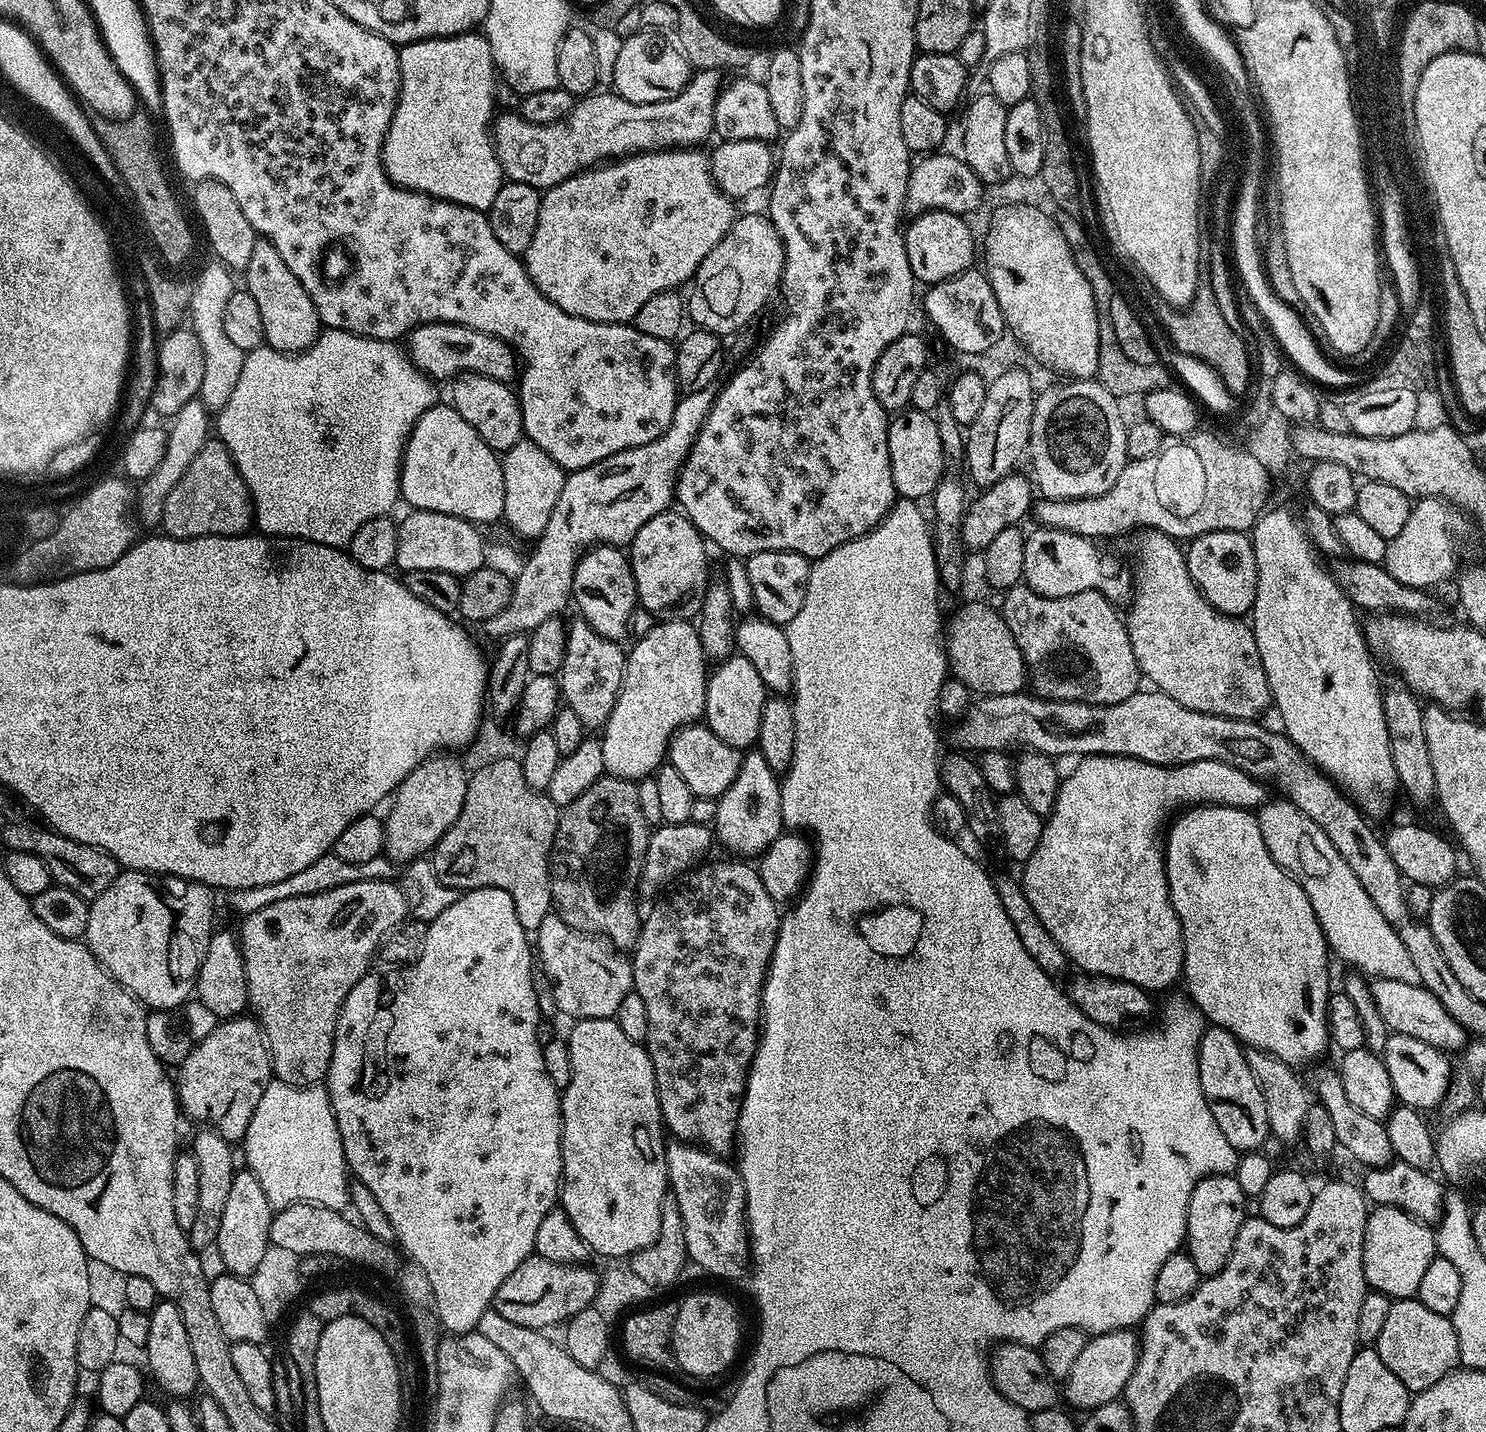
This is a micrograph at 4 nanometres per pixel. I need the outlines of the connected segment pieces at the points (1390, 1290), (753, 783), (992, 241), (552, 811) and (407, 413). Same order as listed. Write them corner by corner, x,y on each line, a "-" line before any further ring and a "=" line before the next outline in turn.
1376,1206
1369,1211
1362,1246
1362,1270
1365,1285
1371,1291
1381,1292
1393,1301
1413,1299
1422,1286
1426,1266
1430,1266
1437,1255
1436,1233
1429,1225
1421,1224
1395,1206
=
748,750
743,753
738,770
738,778
725,790
716,800
716,818
714,821
714,836
717,841
720,840
732,852
737,852
737,857
752,858
748,856
759,857
765,853
768,847
779,838
785,831
786,825
782,818
782,798
780,797
781,781
778,779
778,773
767,764
766,758
758,750
=
1004,202
1002,206
988,220
988,233
982,236
982,271
988,277
990,286
994,290
994,298
998,298
998,306
1004,315
1004,327
1016,336
1017,342
1028,356
1032,355
1040,364
1045,364
1052,372
1061,372
1064,378
1072,380
1092,380
1099,370
1099,340
1100,322
1102,315
1096,309
1095,294
1092,292
1090,282
1084,277
1083,271
1075,264
1071,248
1062,234
1059,223
1051,215
1046,213
1034,214
1032,208
1028,208
1024,202
=
502,758
475,770
468,777
466,802
450,830
430,853
432,873
446,886
457,890
497,888
506,890
516,907
524,931
534,934
542,918
553,911
550,861
561,809
544,792
536,792
526,782
519,759
=
325,327
304,352
289,354
261,346
245,355
242,375
238,378
238,386
234,386
234,394
230,394
230,402
226,402
226,406
220,409
215,417
214,432
226,446
238,474
242,476
248,487
248,492
252,496
254,524
263,535
293,536
299,540
309,540
318,542
322,546
344,550
354,538
354,534
358,534
359,528
366,526
366,522
370,522
374,512
378,514
378,510
382,510
382,508
386,510
388,502
378,504
378,502
370,500
370,496
376,494
374,492
376,488
366,486
366,466
360,466
360,462
356,462
352,448
404,448
413,425
438,400
437,385
412,365
412,361
408,359
403,347
396,347
400,346
392,342
375,340
369,336
355,336
352,332

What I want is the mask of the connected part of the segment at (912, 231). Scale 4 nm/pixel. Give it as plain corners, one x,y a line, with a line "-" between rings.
923,212
912,220
913,224
903,229
906,258
910,262
912,276
921,285
931,286
941,284
944,280
954,278
958,274
969,271
973,267
972,259
978,256
978,240
972,237
972,228
963,215
950,212

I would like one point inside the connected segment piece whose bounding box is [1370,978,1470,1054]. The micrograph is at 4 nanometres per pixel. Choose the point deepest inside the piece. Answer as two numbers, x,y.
1411,1010

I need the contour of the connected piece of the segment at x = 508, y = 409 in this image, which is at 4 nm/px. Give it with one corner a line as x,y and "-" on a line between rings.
462,372
451,381
452,407
478,430
478,438
486,442
497,454
503,454
524,436
524,423
522,422
522,410
520,409
520,398
515,391
512,392
503,380
495,380
489,376
483,376
477,372

